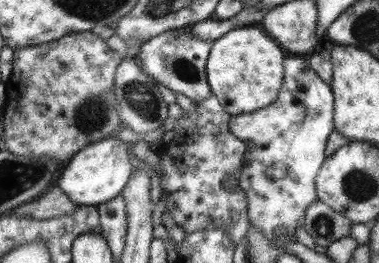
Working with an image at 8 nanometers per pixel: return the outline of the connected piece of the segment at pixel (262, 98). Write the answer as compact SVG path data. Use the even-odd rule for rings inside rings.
M237 27L210 42L206 77L214 95L232 115L260 111L275 103L283 86L283 50L264 30Z

